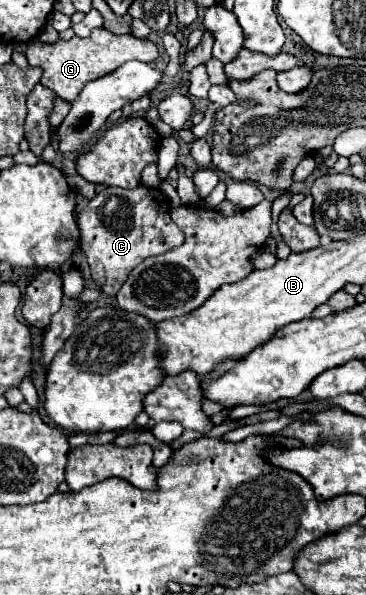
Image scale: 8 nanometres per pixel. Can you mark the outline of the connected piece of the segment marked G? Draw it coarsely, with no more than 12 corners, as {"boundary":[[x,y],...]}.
{"boundary":[[94,28],[88,38],[30,40],[40,84],[74,102],[80,90],[158,48]]}

